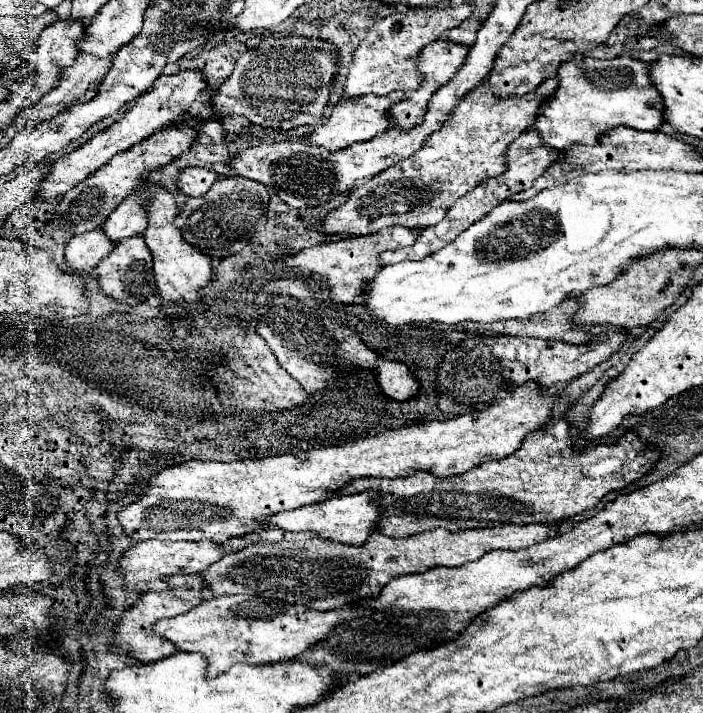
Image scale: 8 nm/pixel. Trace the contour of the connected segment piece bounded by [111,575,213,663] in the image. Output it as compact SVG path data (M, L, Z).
M177 575L169 581L169 587L173 589L165 589L165 591L149 591L145 593L139 603L135 603L121 619L119 629L117 629L117 641L111 647L113 653L127 653L143 663L149 661L159 661L159 657L169 657L175 651L179 651L171 641L163 641L163 637L157 637L153 633L153 623L165 617L177 617L181 613L187 613L189 609L193 609L195 605L199 605L201 601L207 601L213 597L211 589L207 589L207 585L203 583L203 579L199 575Z

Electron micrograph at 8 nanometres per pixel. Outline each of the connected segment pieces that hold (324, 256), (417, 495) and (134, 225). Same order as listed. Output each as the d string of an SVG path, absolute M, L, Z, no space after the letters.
M389 227L381 233L365 235L365 237L351 237L351 239L335 239L325 241L321 245L315 245L311 249L303 249L297 255L285 257L285 263L289 267L307 269L311 273L319 273L327 279L327 285L331 289L331 299L337 303L355 303L365 293L365 281L373 279L373 273L381 269L381 257L383 251L393 251L399 247L411 247L415 245L417 237L421 235L421 229L401 229L401 227Z
M565 419L555 421L555 425L547 425L537 433L529 433L525 437L521 449L505 459L483 463L463 475L439 479L431 473L417 473L403 479L357 479L345 489L337 493L357 493L365 489L377 489L383 493L381 499L381 519L379 531L387 537L411 537L413 533L423 533L429 529L443 527L451 533L461 529L477 529L477 527L493 527L505 523L557 523L563 519L571 519L585 509L593 509L603 495L609 491L621 491L631 483L643 479L661 459L661 451L657 445L643 443L637 433L627 431L613 445L593 445L587 449L577 449L569 437L569 423Z
M129 195L117 209L113 209L111 217L107 217L103 223L103 231L111 241L121 241L145 233L145 213L141 213L137 197Z

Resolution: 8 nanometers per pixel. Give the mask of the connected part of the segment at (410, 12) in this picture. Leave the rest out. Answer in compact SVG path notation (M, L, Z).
M463 3L459 7L451 5L429 5L429 7L407 7L405 13L391 13L387 19L375 21L373 27L367 31L365 39L357 47L349 77L345 81L345 95L343 97L357 97L357 95L387 95L391 91L413 91L421 85L421 71L417 69L419 51L439 39L443 31L449 31L461 21L465 21L473 11L471 3Z

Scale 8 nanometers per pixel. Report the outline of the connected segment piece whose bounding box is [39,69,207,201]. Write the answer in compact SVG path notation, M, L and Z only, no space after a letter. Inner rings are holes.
M187 69L187 71L179 71L175 75L161 75L147 93L139 95L131 103L131 107L125 111L121 121L113 123L107 131L101 131L101 133L93 135L87 143L83 143L75 151L57 159L57 163L53 165L53 171L41 183L43 193L41 193L39 201L49 201L57 195L67 193L69 189L73 189L73 185L79 185L81 181L85 181L89 177L89 173L93 173L99 167L103 167L105 163L109 163L113 155L117 155L121 151L127 151L133 145L141 143L145 137L153 135L155 131L169 127L171 121L175 121L177 117L187 113L189 105L193 101L197 101L197 97L201 95L201 91L205 87L207 87L205 73L199 71L199 69Z

